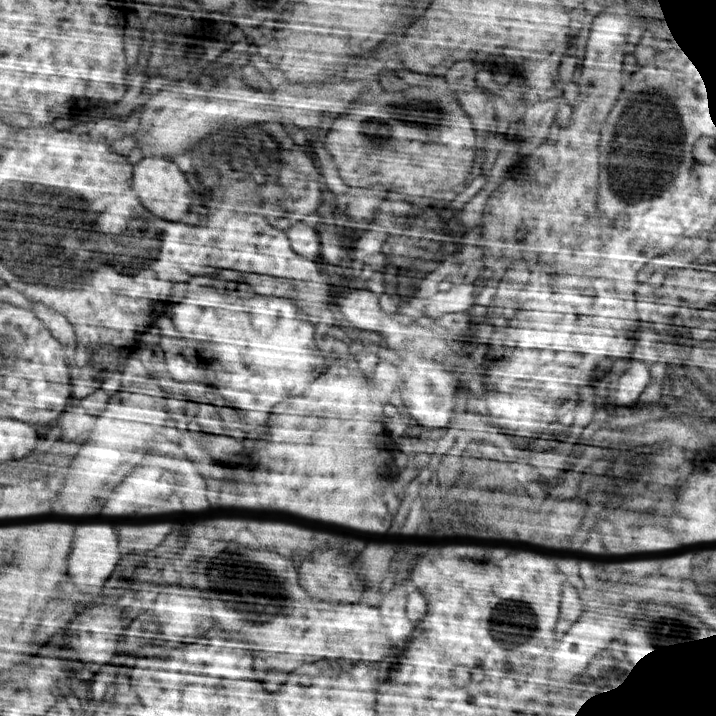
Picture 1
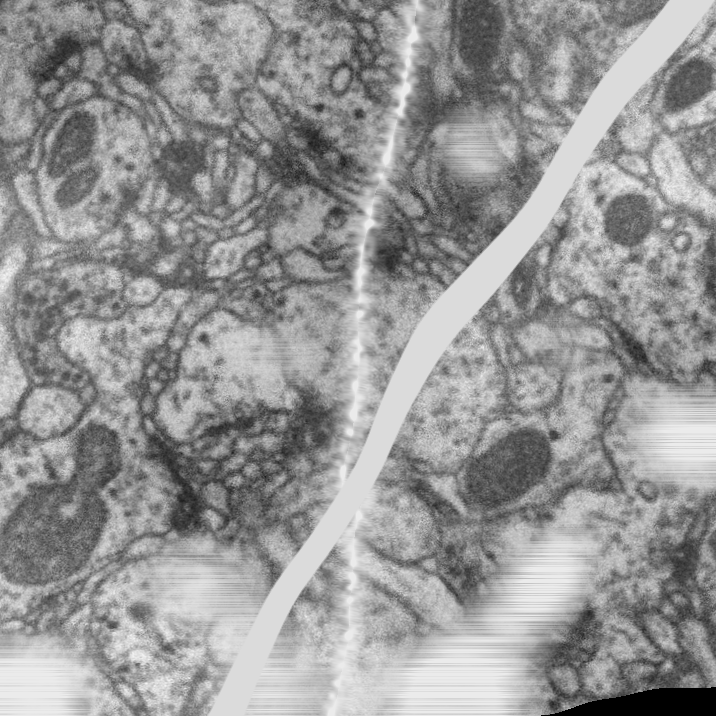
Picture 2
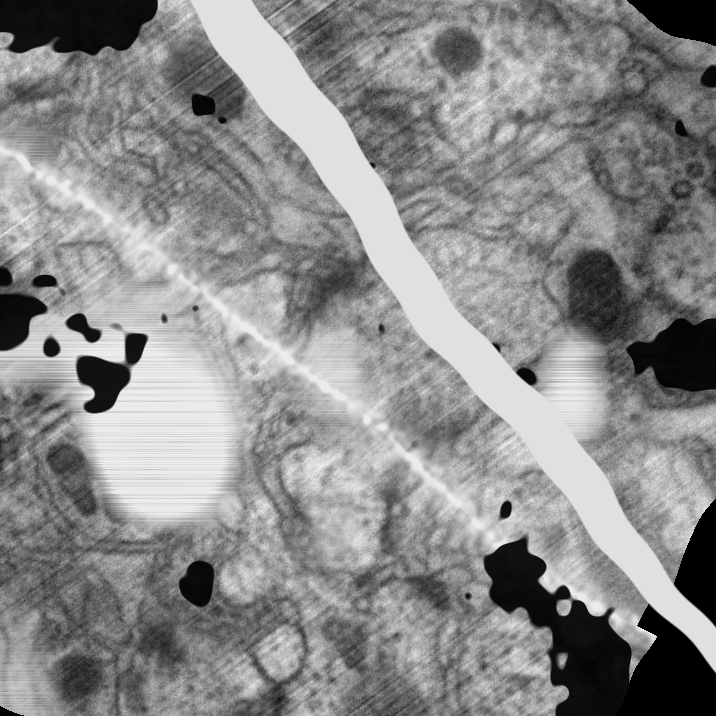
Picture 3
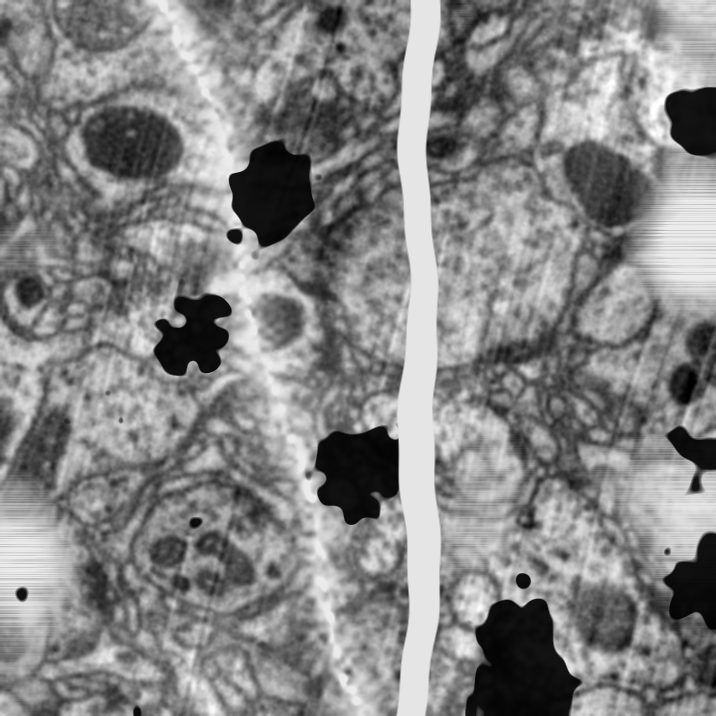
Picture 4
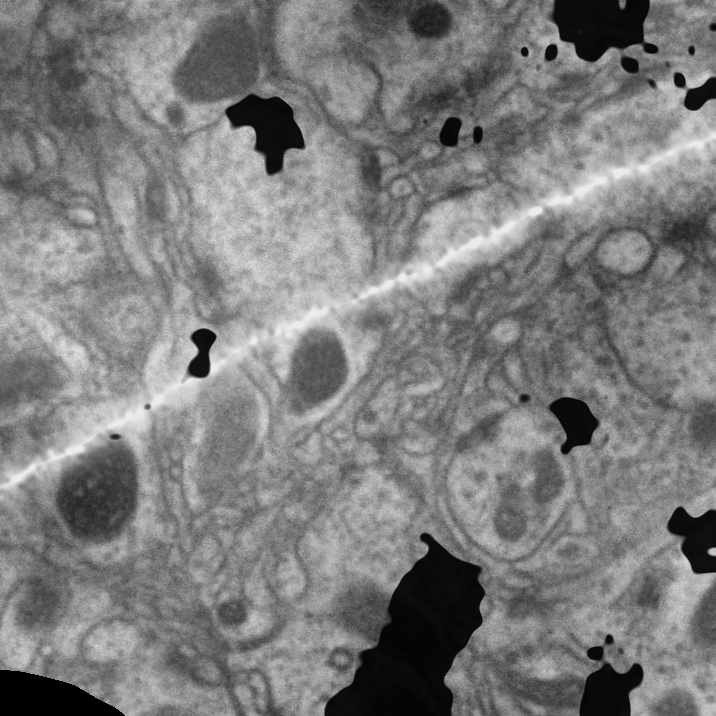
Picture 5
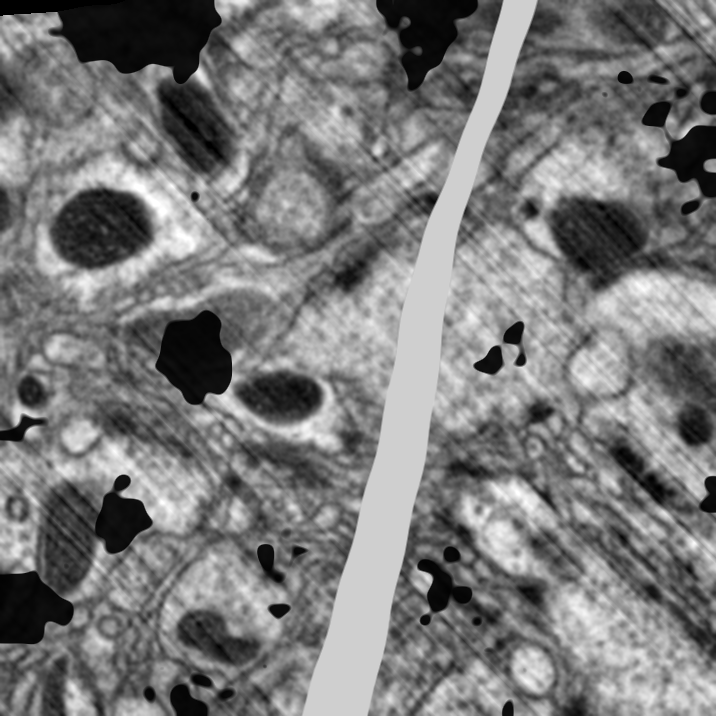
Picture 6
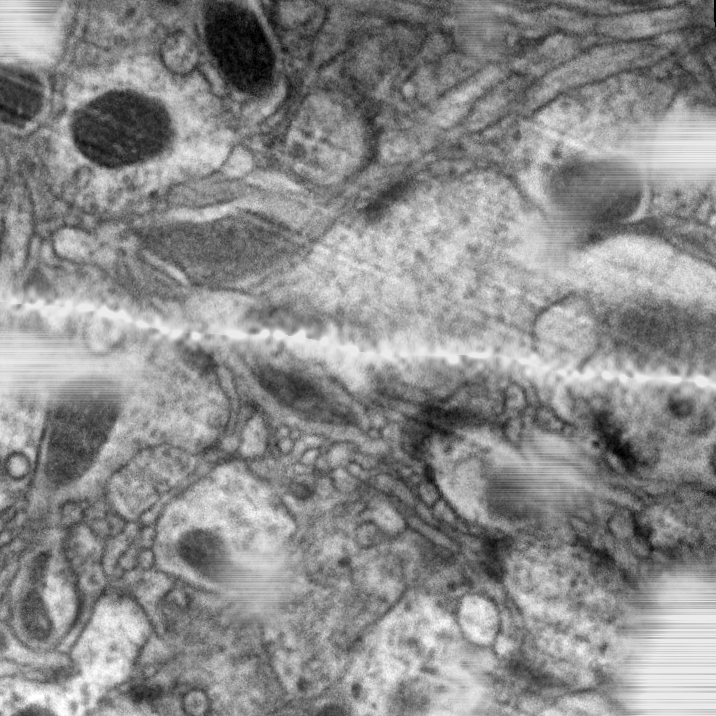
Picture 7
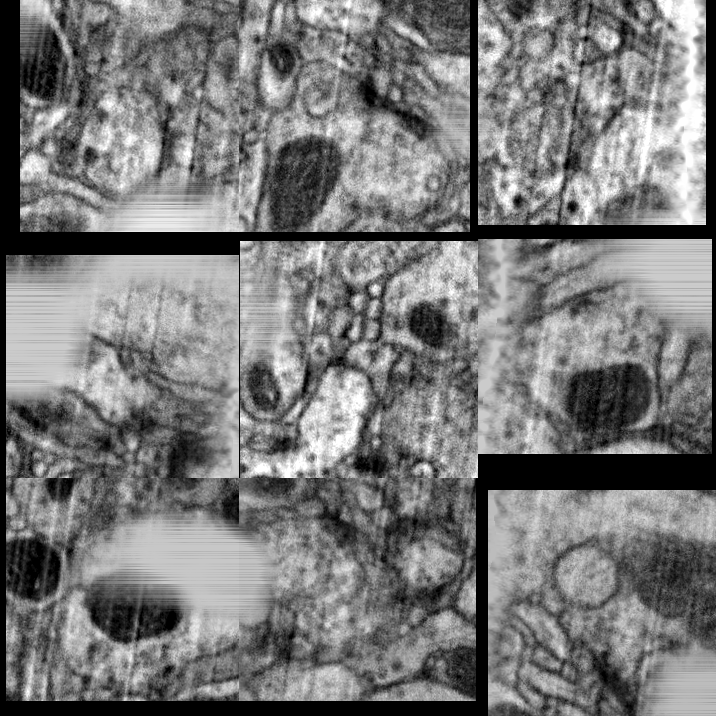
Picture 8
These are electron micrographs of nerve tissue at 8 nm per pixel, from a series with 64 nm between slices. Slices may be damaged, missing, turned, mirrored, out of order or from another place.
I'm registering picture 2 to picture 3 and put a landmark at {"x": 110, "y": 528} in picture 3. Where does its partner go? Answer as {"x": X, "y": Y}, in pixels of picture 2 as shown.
{"x": 47, "y": 201}

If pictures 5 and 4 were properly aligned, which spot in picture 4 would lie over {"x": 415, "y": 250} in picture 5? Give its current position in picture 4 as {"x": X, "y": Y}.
{"x": 457, "y": 407}

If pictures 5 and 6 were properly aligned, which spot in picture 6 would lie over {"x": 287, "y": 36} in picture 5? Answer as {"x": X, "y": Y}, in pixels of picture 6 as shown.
{"x": 634, "y": 290}

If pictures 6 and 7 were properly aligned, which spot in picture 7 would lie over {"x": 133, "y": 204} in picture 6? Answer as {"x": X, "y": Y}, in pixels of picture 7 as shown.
{"x": 163, "y": 111}

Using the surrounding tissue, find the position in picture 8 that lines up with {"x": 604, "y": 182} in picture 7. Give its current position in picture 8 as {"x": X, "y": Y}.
{"x": 612, "y": 389}

